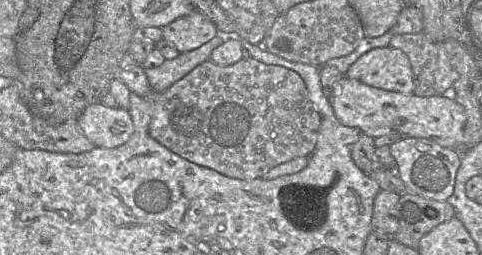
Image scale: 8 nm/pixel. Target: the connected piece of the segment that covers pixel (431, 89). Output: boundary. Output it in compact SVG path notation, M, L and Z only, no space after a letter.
M423 32L394 35L389 46L405 52L412 71L414 94L442 96L457 79L444 42L433 42Z

